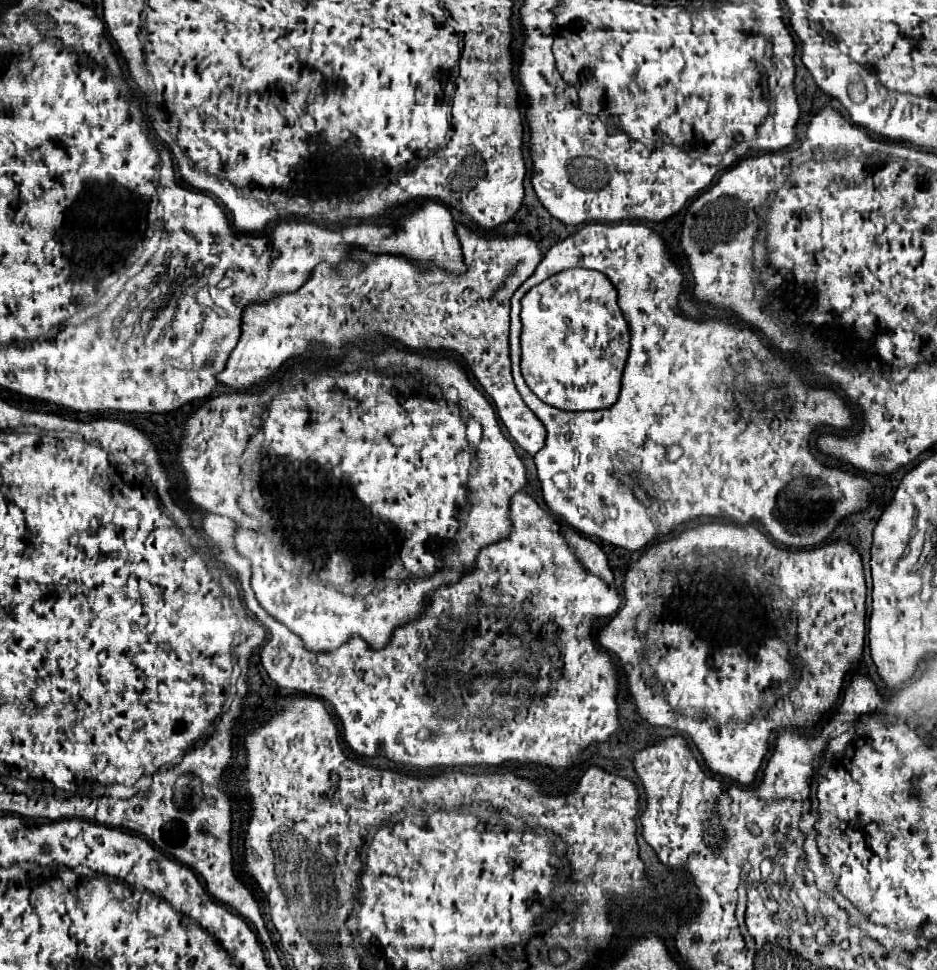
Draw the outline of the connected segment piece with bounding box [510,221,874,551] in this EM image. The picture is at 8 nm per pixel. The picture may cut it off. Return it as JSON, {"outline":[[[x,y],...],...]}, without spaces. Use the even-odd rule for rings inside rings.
{"outline":[[[621,222],[616,224],[606,223],[588,223],[588,225],[582,225],[576,233],[572,233],[570,237],[566,237],[564,241],[556,243],[542,259],[542,263],[536,267],[534,275],[514,293],[512,297],[512,323],[510,323],[510,359],[512,359],[512,375],[514,375],[514,383],[516,383],[516,389],[518,393],[522,395],[524,403],[530,407],[530,411],[542,421],[544,429],[546,429],[546,445],[536,453],[534,457],[534,463],[536,463],[536,469],[538,469],[538,479],[540,479],[540,485],[542,485],[542,495],[544,495],[544,501],[546,505],[550,507],[550,511],[558,513],[560,517],[564,517],[568,521],[568,525],[572,525],[576,531],[580,531],[582,535],[588,535],[588,537],[598,537],[610,545],[616,545],[616,547],[622,547],[622,549],[628,549],[628,551],[640,551],[644,549],[648,543],[652,543],[654,539],[658,539],[660,535],[668,535],[672,533],[676,527],[684,525],[684,523],[692,523],[696,519],[702,519],[702,517],[708,517],[708,519],[732,519],[736,525],[748,525],[748,523],[754,523],[758,521],[770,535],[772,539],[778,543],[778,545],[784,545],[784,547],[796,547],[796,549],[812,549],[820,543],[824,543],[832,531],[836,529],[836,525],[852,515],[852,513],[860,513],[860,511],[866,511],[870,507],[870,503],[874,503],[874,485],[864,477],[864,475],[858,475],[858,473],[852,473],[852,471],[844,471],[840,467],[830,467],[822,461],[816,459],[816,453],[812,449],[812,435],[814,433],[822,433],[822,427],[830,427],[830,429],[836,429],[836,431],[844,431],[844,429],[850,429],[852,427],[852,411],[848,405],[844,405],[844,399],[840,395],[836,395],[832,389],[804,389],[802,387],[802,379],[800,375],[790,367],[790,363],[784,359],[784,355],[780,351],[776,351],[774,347],[768,347],[766,343],[762,343],[762,339],[758,339],[758,335],[744,327],[744,323],[734,323],[734,321],[720,321],[720,319],[704,319],[704,321],[692,321],[688,319],[686,315],[680,313],[678,309],[678,301],[680,301],[680,291],[682,291],[682,283],[684,283],[684,277],[682,277],[682,271],[680,267],[676,265],[676,261],[672,259],[672,253],[668,251],[666,243],[662,241],[662,237],[652,231],[650,227],[646,227],[639,222]],[[572,267],[584,267],[584,269],[596,269],[600,273],[604,273],[612,285],[616,287],[618,291],[618,305],[624,313],[624,319],[628,323],[628,329],[630,329],[630,357],[626,361],[626,369],[624,369],[624,375],[622,375],[622,391],[620,391],[620,397],[618,401],[608,407],[608,409],[600,409],[600,411],[582,411],[582,413],[566,413],[566,411],[560,411],[556,407],[548,407],[546,403],[542,403],[536,395],[532,395],[532,391],[526,387],[524,379],[522,379],[522,373],[520,373],[520,331],[522,331],[522,323],[520,323],[520,299],[538,283],[542,283],[544,279],[560,273],[560,271],[566,271],[566,269],[572,269]],[[740,345],[748,345],[750,351],[754,353],[756,361],[752,365],[744,363],[742,359],[742,353],[740,353]],[[764,371],[770,375],[772,383],[774,383],[774,377],[788,377],[788,381],[784,383],[784,387],[780,391],[784,391],[784,397],[792,397],[794,399],[794,413],[782,413],[782,411],[772,411],[770,415],[770,409],[762,409],[758,417],[750,417],[750,419],[740,419],[736,415],[736,407],[726,407],[726,405],[736,405],[736,399],[730,391],[730,385],[734,385],[734,379],[736,379],[736,387],[738,389],[750,389],[750,391],[758,391],[762,393],[766,389],[766,385],[762,383],[764,381]],[[618,449],[624,449],[632,455],[638,455],[642,457],[642,463],[646,467],[646,473],[652,477],[652,481],[656,481],[656,485],[660,487],[660,509],[650,511],[644,503],[640,503],[634,493],[630,491],[630,487],[626,485],[626,467],[624,467],[624,461],[618,457]]]}

